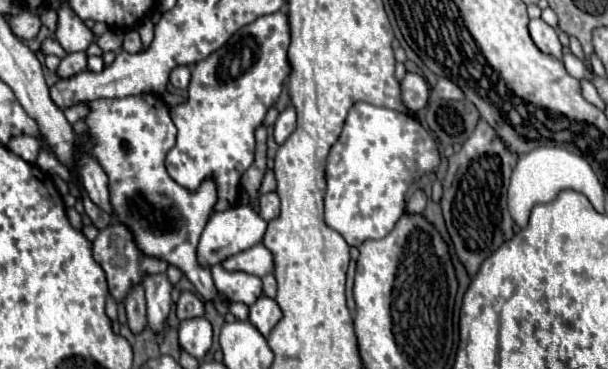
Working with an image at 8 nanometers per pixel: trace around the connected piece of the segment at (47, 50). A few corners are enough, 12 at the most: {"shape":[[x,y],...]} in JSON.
{"shape":[[45,40],[43,54],[59,58],[67,54],[57,40]]}

